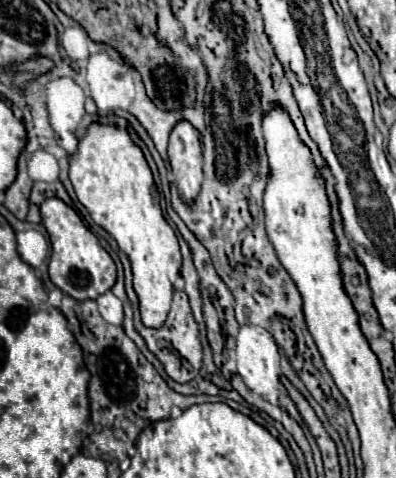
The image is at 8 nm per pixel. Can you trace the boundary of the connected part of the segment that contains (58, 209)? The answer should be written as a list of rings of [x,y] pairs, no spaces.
[[[57,197],[45,199],[45,203],[41,205],[41,217],[53,245],[53,253],[49,261],[51,281],[63,293],[71,295],[77,301],[97,299],[99,295],[109,291],[117,281],[117,265],[113,257],[101,247],[99,239],[85,227],[81,217]]]

